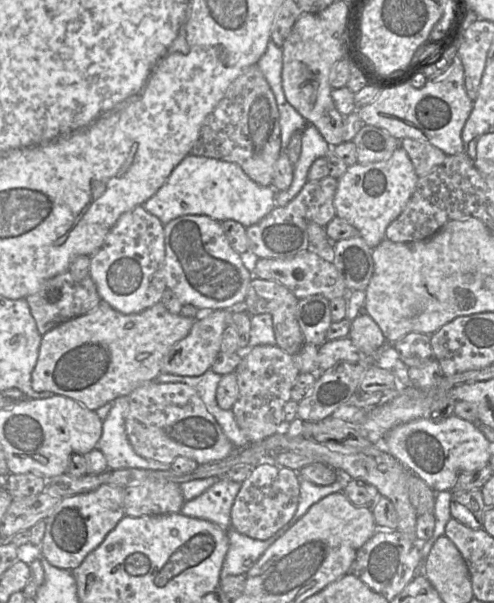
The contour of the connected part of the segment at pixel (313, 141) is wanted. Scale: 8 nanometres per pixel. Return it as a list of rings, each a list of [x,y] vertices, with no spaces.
[[[308,123],[302,132],[301,153],[298,161],[293,166],[292,183],[287,190],[277,192],[275,206],[288,204],[307,183],[307,175],[311,164],[331,151],[332,146],[326,142],[315,125]]]

